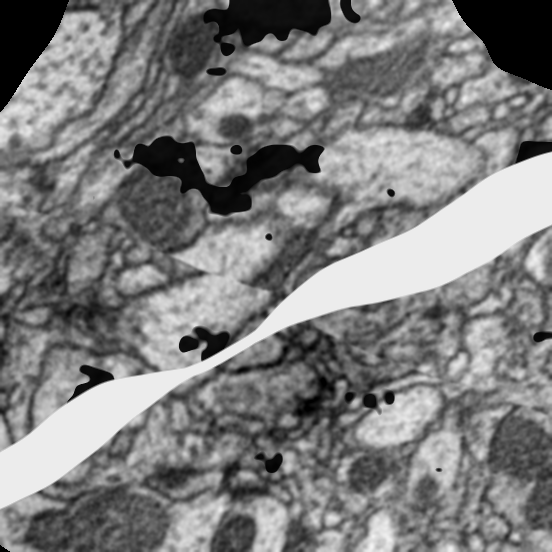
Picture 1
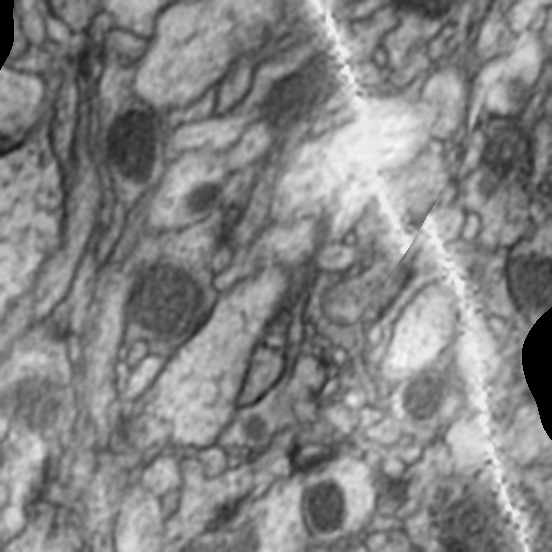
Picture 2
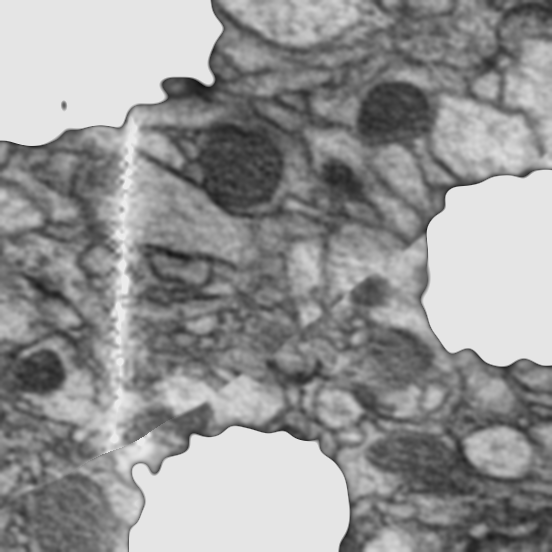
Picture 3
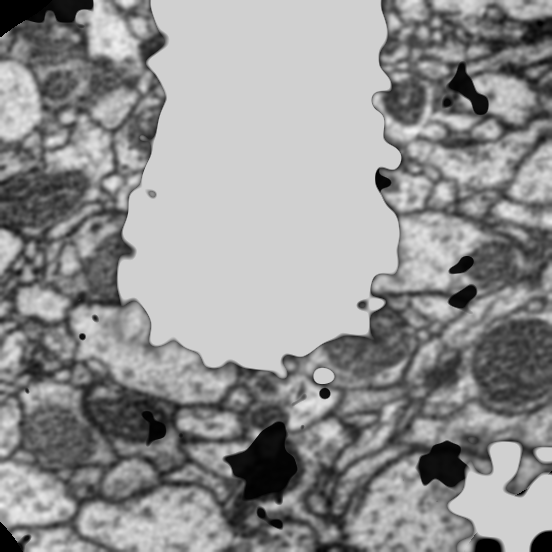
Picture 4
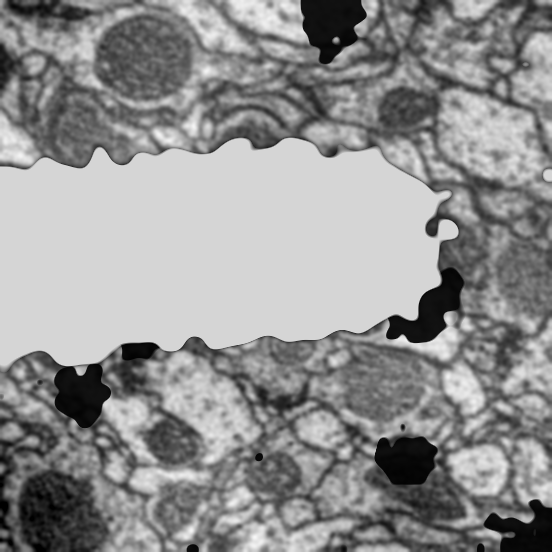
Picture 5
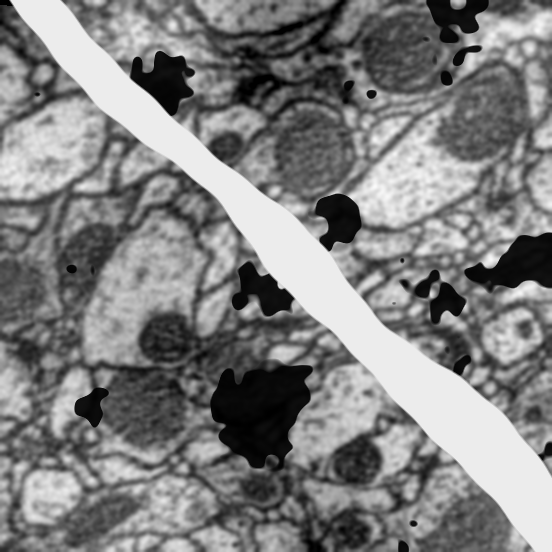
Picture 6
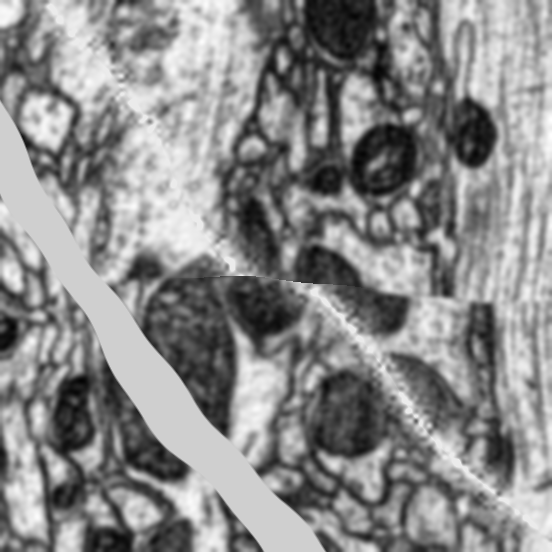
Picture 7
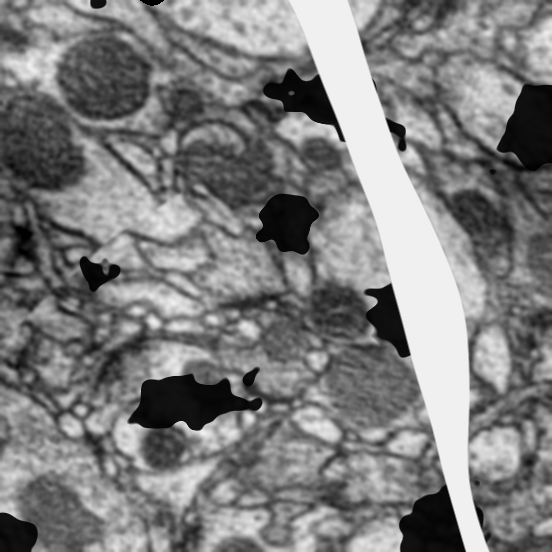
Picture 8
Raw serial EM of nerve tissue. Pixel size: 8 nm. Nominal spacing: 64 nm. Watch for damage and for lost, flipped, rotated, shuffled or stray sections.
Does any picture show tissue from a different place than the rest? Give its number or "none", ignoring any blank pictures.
7

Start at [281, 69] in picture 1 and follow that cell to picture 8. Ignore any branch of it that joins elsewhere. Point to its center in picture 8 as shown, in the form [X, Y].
[409, 121]

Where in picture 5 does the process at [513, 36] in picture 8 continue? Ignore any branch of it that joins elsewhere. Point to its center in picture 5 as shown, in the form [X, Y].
[504, 66]

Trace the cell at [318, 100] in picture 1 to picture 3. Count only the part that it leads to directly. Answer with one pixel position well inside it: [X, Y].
[395, 214]

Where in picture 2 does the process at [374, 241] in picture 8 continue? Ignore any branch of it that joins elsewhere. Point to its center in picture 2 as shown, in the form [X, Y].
[331, 179]

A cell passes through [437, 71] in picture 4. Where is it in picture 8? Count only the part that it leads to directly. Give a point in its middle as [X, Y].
[10, 376]

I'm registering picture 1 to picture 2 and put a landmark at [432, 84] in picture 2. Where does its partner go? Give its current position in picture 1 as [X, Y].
[482, 139]

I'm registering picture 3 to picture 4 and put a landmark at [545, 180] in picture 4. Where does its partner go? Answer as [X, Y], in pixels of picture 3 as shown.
[2, 211]

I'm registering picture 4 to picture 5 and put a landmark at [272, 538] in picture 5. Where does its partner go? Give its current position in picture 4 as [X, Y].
[120, 76]

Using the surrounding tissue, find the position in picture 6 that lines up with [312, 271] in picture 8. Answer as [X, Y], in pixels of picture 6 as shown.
[200, 295]

